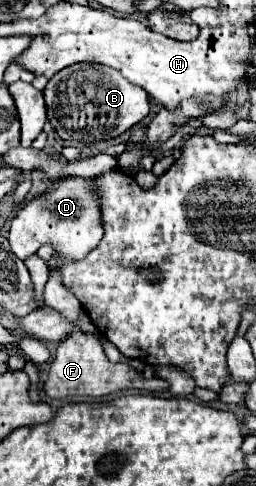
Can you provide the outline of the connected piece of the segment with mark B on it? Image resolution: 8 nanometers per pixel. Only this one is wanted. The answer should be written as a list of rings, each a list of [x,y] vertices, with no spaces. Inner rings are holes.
[[[74,64],[64,68],[48,80],[42,94],[46,100],[48,122],[62,140],[110,140],[124,134],[150,112],[150,98],[140,86],[130,84],[120,72],[98,64]]]

